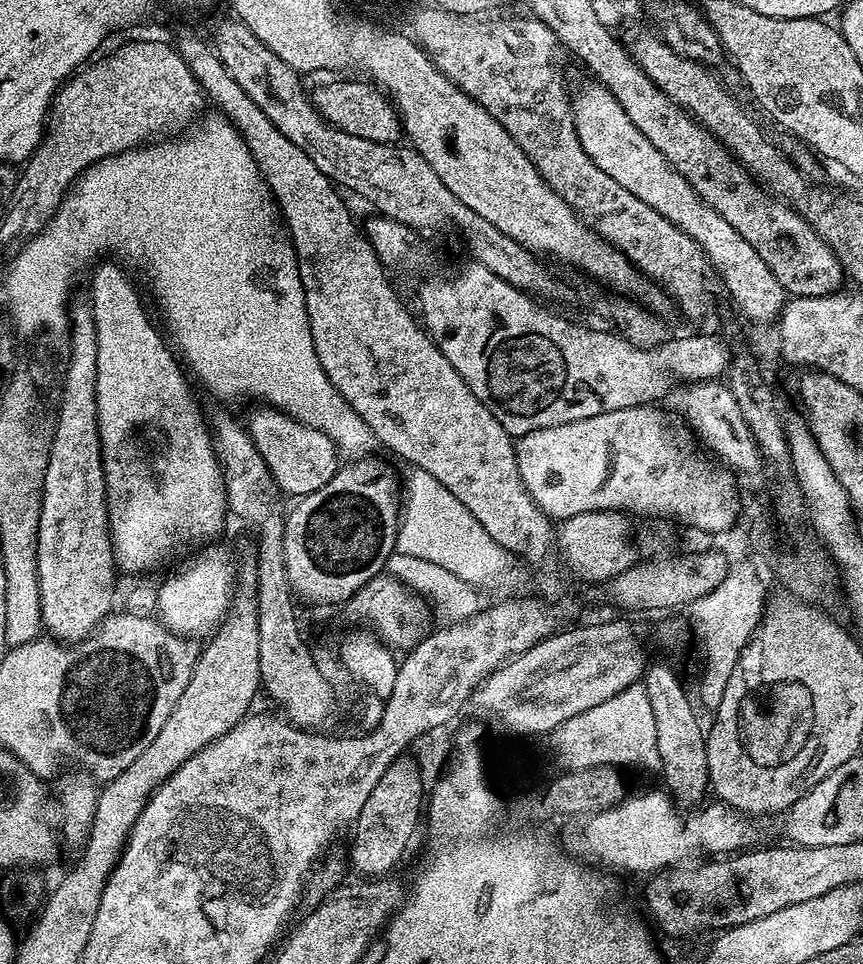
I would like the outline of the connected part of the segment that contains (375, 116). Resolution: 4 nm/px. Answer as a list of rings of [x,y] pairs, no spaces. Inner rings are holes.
[[[344,78],[331,79],[334,81],[326,83],[312,94],[313,104],[323,118],[329,124],[348,134],[354,134],[355,137],[366,138],[379,144],[395,143],[401,135],[402,122],[395,105],[387,95],[371,81],[358,78],[340,79]]]

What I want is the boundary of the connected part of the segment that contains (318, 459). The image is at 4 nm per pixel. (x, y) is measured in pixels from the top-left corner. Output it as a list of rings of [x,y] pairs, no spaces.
[[[268,416],[266,424],[254,424],[248,420],[246,426],[276,485],[285,495],[290,494],[292,498],[309,496],[315,490],[320,490],[322,486],[326,486],[326,483],[330,482],[330,479],[333,478],[340,467],[340,461],[338,461],[340,451],[329,433],[320,432],[316,428],[300,424],[292,417],[288,422],[278,422],[278,420]]]

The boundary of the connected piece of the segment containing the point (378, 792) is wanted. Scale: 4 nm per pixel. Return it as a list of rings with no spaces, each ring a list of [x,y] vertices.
[[[411,755],[397,756],[386,774],[378,778],[378,786],[370,790],[362,814],[358,814],[352,836],[350,864],[361,872],[364,878],[384,878],[399,862],[416,832],[416,823],[422,820],[422,803],[426,796],[426,782],[422,779],[419,766]]]

